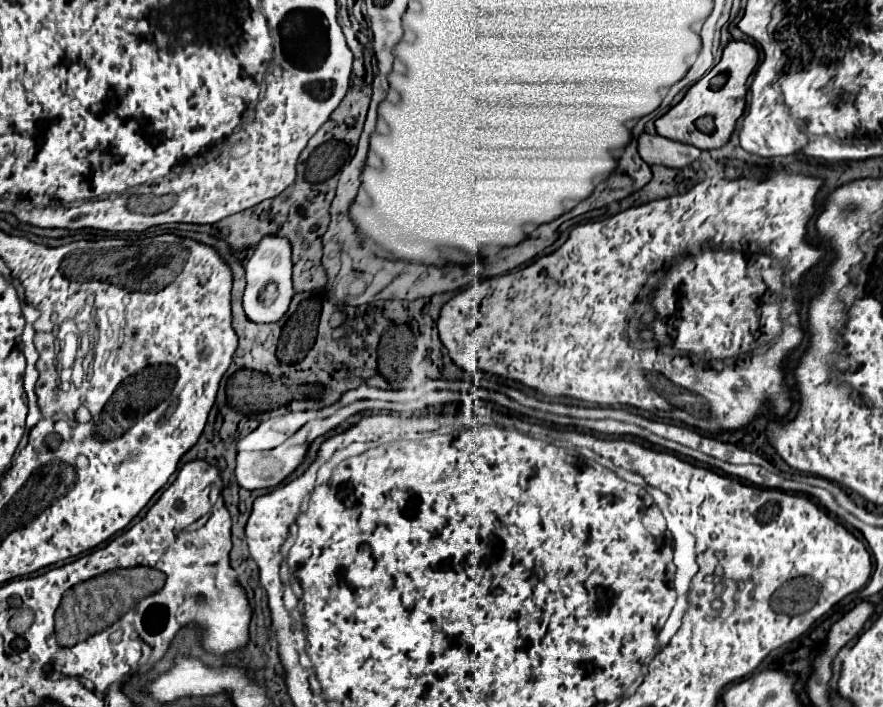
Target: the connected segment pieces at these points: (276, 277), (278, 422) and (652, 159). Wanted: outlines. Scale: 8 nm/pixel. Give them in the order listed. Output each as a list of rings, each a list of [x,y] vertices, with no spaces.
[[[277,233],[265,235],[253,249],[251,259],[245,265],[247,271],[247,289],[243,295],[243,309],[245,315],[255,323],[273,323],[281,319],[285,309],[289,307],[289,301],[295,293],[293,281],[291,281],[291,243],[287,237],[281,237]]]
[[[327,407],[327,409],[319,409],[319,411],[289,411],[283,415],[275,415],[269,417],[267,421],[263,421],[257,429],[253,429],[249,435],[241,437],[237,441],[237,449],[239,451],[263,451],[263,449],[273,449],[277,445],[281,445],[287,437],[291,437],[301,425],[305,425],[305,421],[311,421],[315,417],[323,417],[333,413],[335,409]]]
[[[649,133],[639,135],[637,151],[639,151],[639,157],[647,165],[663,165],[663,167],[673,167],[673,169],[687,167],[701,155],[701,151],[697,151],[695,147],[675,143],[665,137],[649,135]]]

